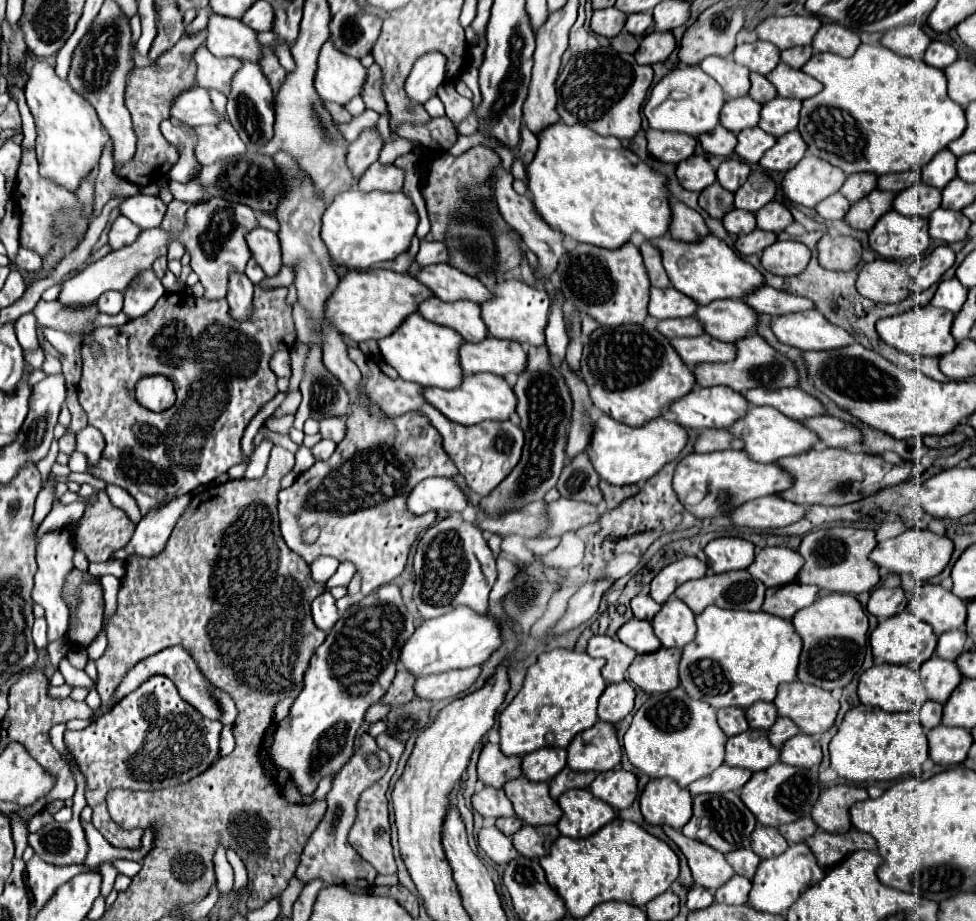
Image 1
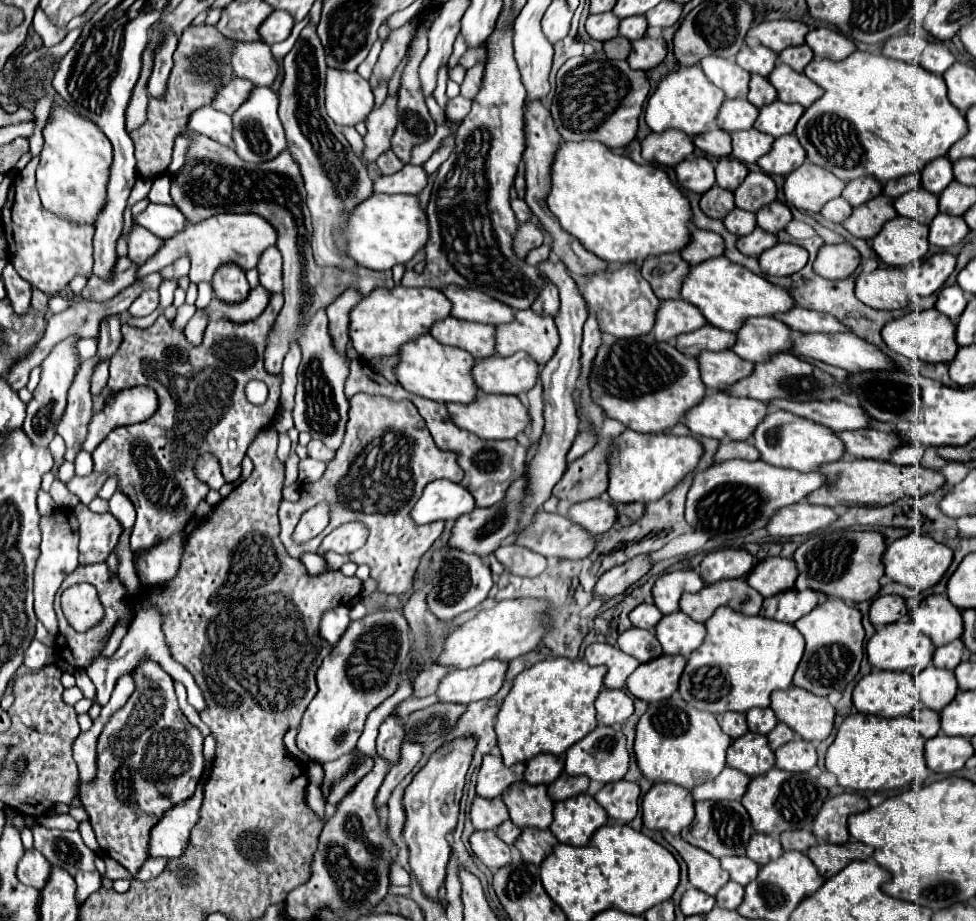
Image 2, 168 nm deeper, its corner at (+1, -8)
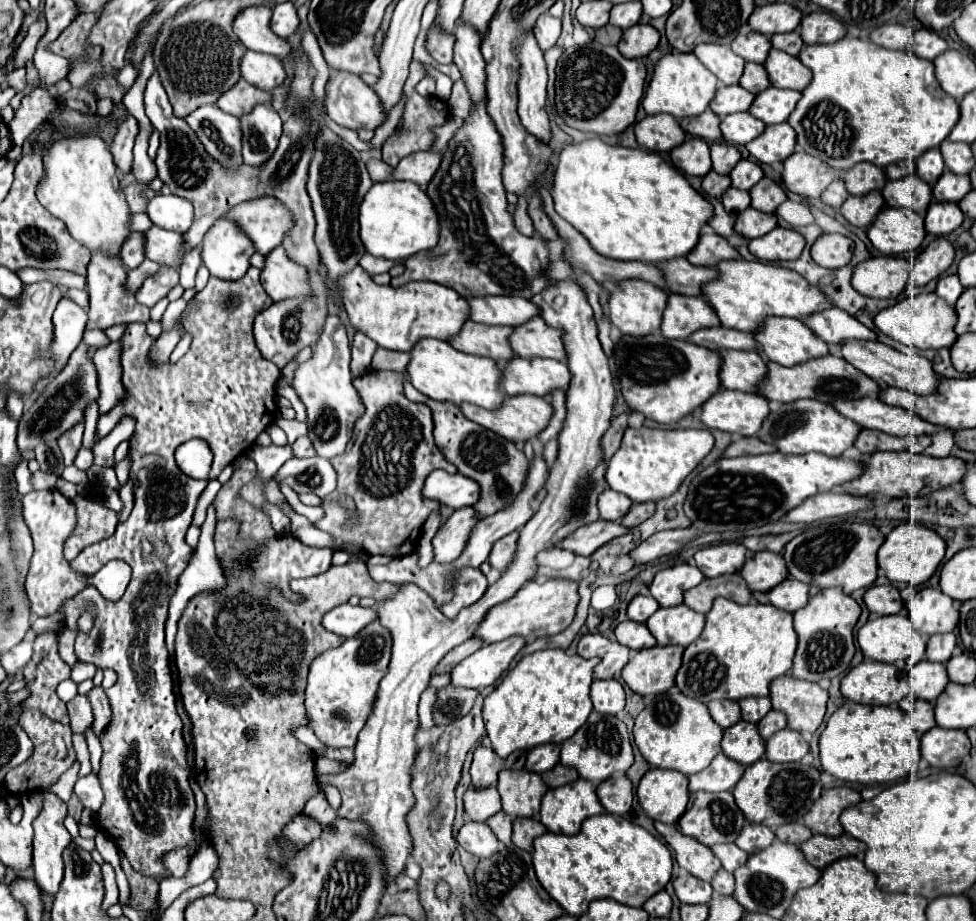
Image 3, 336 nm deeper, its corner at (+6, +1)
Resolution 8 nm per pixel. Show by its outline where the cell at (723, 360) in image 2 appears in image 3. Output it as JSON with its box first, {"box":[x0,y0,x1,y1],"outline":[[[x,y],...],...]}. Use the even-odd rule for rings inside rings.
{"box":[720,351,766,393],"outline":[[[722,351],[720,381],[724,389],[758,393],[758,385],[766,379],[766,363],[758,353],[748,351]]]}

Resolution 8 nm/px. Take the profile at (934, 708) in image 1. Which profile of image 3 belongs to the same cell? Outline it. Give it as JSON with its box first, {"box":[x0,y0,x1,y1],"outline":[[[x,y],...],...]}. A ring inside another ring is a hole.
{"box":[912,699,936,735],"outline":[[[922,699],[914,701],[914,711],[912,711],[912,723],[918,735],[924,735],[926,731],[930,731],[932,727],[936,727],[936,719],[934,719],[934,705]]]}

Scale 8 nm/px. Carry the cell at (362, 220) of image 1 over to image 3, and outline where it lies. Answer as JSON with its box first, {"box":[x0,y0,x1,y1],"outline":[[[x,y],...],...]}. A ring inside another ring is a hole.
{"box":[360,181,438,261],"outline":[[[410,181],[374,183],[360,205],[360,237],[366,251],[374,257],[392,261],[408,259],[410,255],[416,255],[420,251],[430,251],[438,245],[438,213],[434,213],[434,205],[430,203],[430,197],[426,197],[426,191],[422,191],[418,185]]]}

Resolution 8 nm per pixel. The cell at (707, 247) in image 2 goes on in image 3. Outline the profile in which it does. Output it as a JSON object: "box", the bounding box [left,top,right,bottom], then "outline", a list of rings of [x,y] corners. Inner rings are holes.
{"box":[686,235,740,267],"outline":[[[702,235],[694,251],[686,257],[694,265],[702,267],[714,267],[720,261],[730,261],[730,259],[740,259],[740,253],[720,235]]]}

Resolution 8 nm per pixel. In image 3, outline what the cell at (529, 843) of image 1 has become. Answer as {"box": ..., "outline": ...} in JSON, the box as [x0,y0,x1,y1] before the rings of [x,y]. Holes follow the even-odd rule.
{"box":[512,817,546,851],"outline":[[[522,817],[514,819],[514,831],[512,831],[512,843],[520,849],[532,851],[532,841],[546,833],[546,827],[534,819],[534,817]]]}

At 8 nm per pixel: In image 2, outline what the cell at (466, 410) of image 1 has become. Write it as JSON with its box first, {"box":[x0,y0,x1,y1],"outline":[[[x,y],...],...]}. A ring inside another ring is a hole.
{"box":[445,392,531,440],"outline":[[[479,392],[475,402],[463,406],[463,404],[445,404],[449,418],[453,420],[455,426],[459,426],[461,430],[473,432],[483,440],[507,440],[507,438],[515,438],[519,432],[523,432],[531,418],[527,408],[521,404],[521,400],[517,396],[505,396],[505,394],[483,394]]]}

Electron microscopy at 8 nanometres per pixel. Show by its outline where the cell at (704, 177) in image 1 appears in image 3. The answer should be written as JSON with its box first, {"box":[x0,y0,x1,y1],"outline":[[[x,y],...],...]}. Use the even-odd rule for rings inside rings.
{"box":[670,137,712,177],"outline":[[[686,137],[682,145],[670,151],[670,159],[686,175],[704,177],[712,169],[708,143],[698,137]]]}

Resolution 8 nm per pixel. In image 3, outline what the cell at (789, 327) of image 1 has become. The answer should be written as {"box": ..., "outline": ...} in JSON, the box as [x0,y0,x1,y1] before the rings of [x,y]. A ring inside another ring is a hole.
{"box":[840,341,940,395],"outline":[[[844,341],[840,347],[840,355],[852,363],[856,369],[860,369],[864,375],[882,381],[890,387],[898,387],[898,389],[906,389],[914,395],[930,395],[938,391],[940,379],[932,369],[932,363],[922,357],[922,355],[904,355],[884,343],[878,341]]]}

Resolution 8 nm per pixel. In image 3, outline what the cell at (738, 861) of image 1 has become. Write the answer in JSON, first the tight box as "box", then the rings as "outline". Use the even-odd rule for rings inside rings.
{"box":[710,843,748,871],"outline":[[[722,843],[722,845],[712,845],[710,847],[714,851],[714,855],[720,859],[722,867],[726,871],[736,871],[738,867],[746,865],[748,855],[742,853],[742,849],[738,849],[734,843]]]}

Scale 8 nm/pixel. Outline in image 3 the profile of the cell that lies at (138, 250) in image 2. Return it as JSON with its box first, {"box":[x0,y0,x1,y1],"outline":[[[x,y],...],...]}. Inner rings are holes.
{"box":[146,225,186,267],"outline":[[[156,225],[146,231],[146,257],[160,265],[176,267],[186,251],[182,245],[186,245],[182,233],[166,231]]]}

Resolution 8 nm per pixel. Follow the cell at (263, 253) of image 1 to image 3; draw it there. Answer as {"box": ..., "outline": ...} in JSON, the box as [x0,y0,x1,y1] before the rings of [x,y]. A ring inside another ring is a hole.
{"box":[260,247,310,301],"outline":[[[276,247],[266,255],[260,281],[272,301],[310,295],[310,279],[306,267],[292,261],[282,247]]]}

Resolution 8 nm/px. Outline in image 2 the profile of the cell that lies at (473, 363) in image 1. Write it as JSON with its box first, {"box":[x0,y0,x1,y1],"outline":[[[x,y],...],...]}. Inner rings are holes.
{"box":[473,352,539,394],"outline":[[[523,352],[507,358],[493,354],[473,366],[473,380],[487,394],[519,394],[531,390],[537,378],[539,364]]]}

